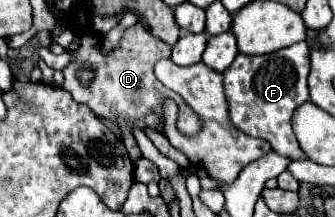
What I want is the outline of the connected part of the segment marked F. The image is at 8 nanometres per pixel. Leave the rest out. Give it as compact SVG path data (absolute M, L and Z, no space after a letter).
M298 42L264 56L238 54L230 68L224 72L224 94L228 102L230 122L248 136L270 142L274 152L290 160L308 160L292 132L288 118L288 110L296 110L296 106L308 100L308 54L310 48L306 46L306 42Z

